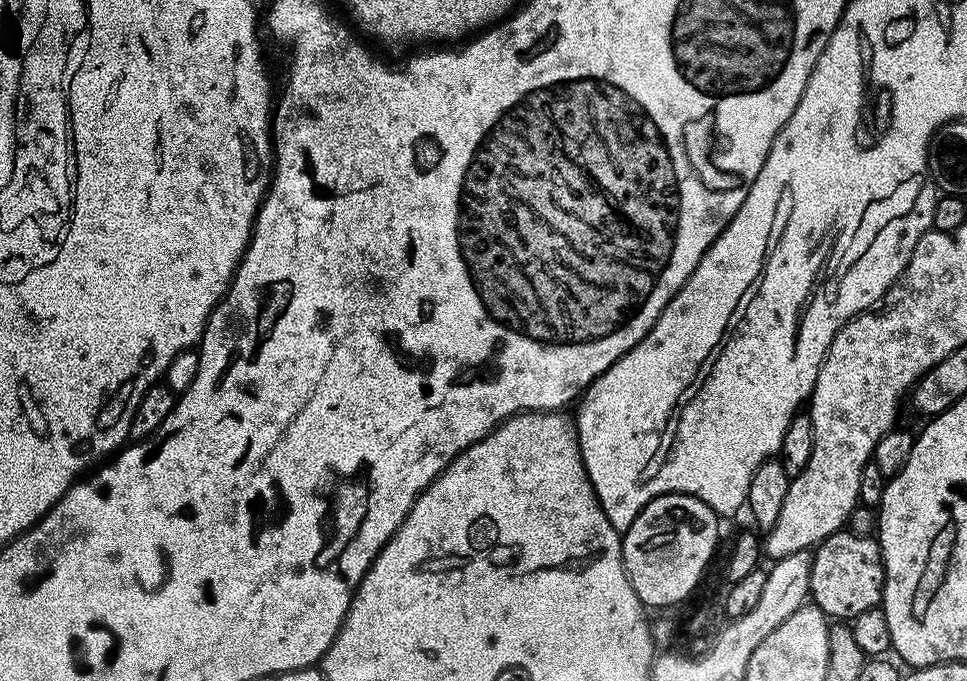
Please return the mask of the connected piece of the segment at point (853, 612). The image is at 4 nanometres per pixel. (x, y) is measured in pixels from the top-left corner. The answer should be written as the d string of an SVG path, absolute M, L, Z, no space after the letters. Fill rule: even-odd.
M848 531L830 534L817 544L810 566L811 603L836 622L850 622L862 610L881 607L884 598L884 559L879 539Z

